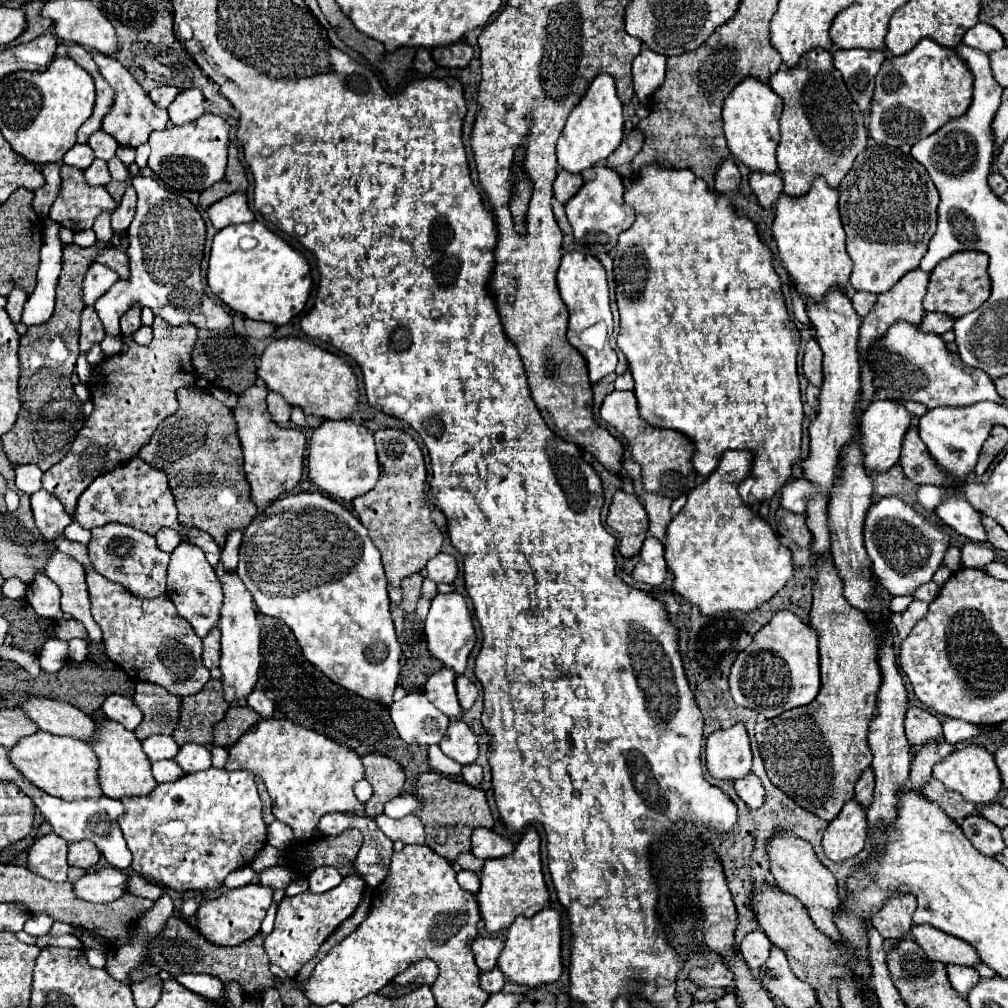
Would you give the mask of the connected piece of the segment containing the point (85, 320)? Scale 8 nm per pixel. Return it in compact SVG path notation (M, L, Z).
M87 306L81 314L81 326L101 326L101 320L93 306Z

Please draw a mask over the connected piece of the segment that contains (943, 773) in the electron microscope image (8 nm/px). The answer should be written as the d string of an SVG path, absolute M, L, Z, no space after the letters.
M967 746L963 750L955 750L953 754L949 754L947 758L943 758L941 762L937 762L933 766L933 776L947 790L959 792L963 796L963 800L973 802L973 804L991 804L1003 788L999 768L995 764L993 754L989 754L987 750L983 750L979 746Z

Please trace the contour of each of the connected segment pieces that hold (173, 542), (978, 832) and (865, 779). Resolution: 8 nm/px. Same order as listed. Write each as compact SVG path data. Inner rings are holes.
M161 528L155 534L155 540L163 552L173 552L181 542L181 534L177 534L177 530L171 530L171 528Z
M971 814L961 822L961 828L967 836L967 840L985 856L995 856L1005 848L1005 842L1001 838L1001 830L993 826L987 818L979 814Z
M867 768L867 770L861 774L861 778L857 780L857 784L855 784L855 800L857 800L859 804L863 804L865 808L867 808L869 802L871 802L873 786L875 786L875 776L873 776L873 770Z

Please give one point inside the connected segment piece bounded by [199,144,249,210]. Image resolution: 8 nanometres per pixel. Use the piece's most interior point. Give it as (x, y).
(235, 180)

